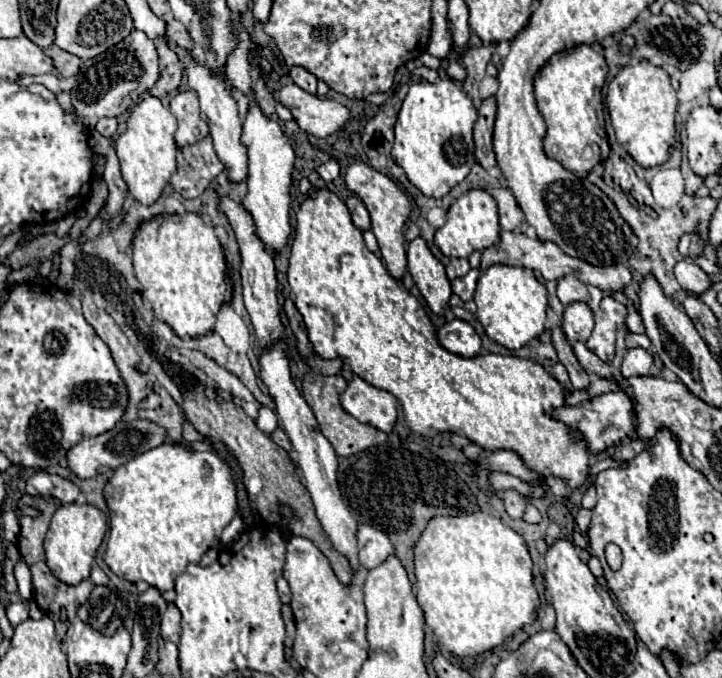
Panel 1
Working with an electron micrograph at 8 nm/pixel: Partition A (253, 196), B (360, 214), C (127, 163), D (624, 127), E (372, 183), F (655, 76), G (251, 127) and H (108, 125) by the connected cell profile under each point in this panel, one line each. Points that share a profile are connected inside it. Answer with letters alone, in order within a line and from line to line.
A G
B
C
D F
E
H

